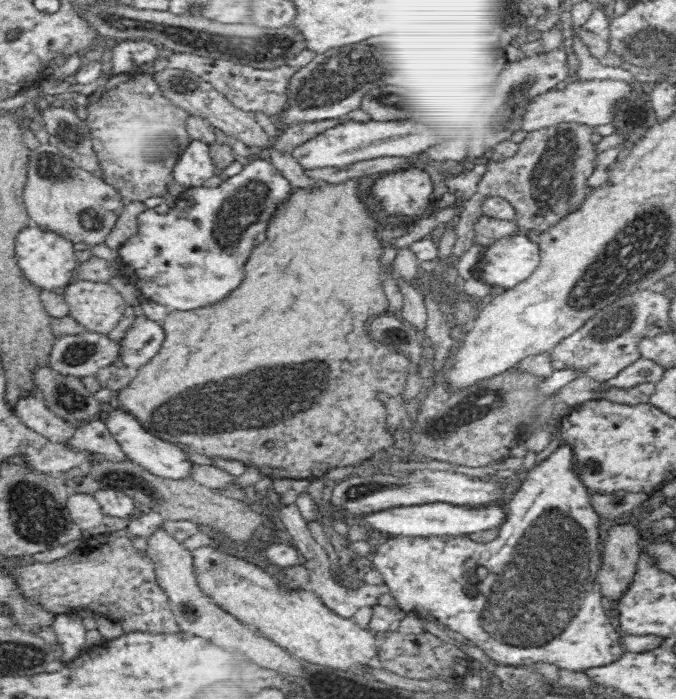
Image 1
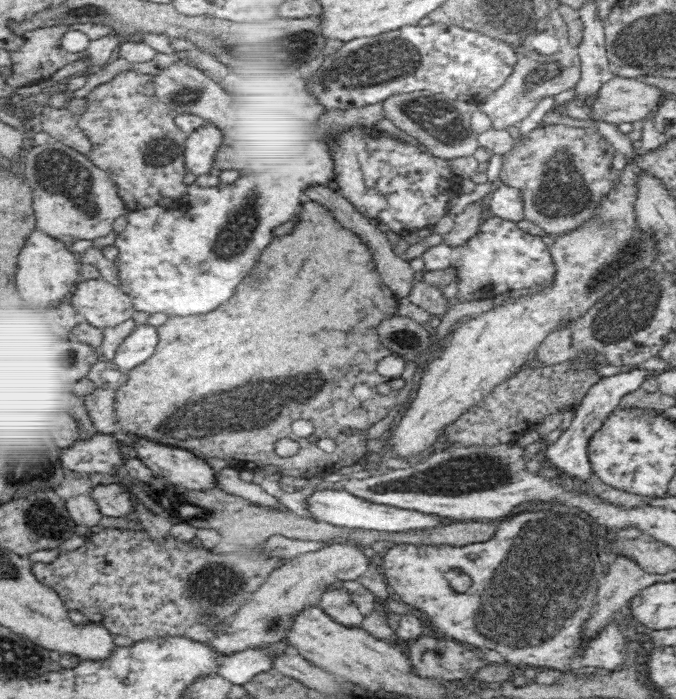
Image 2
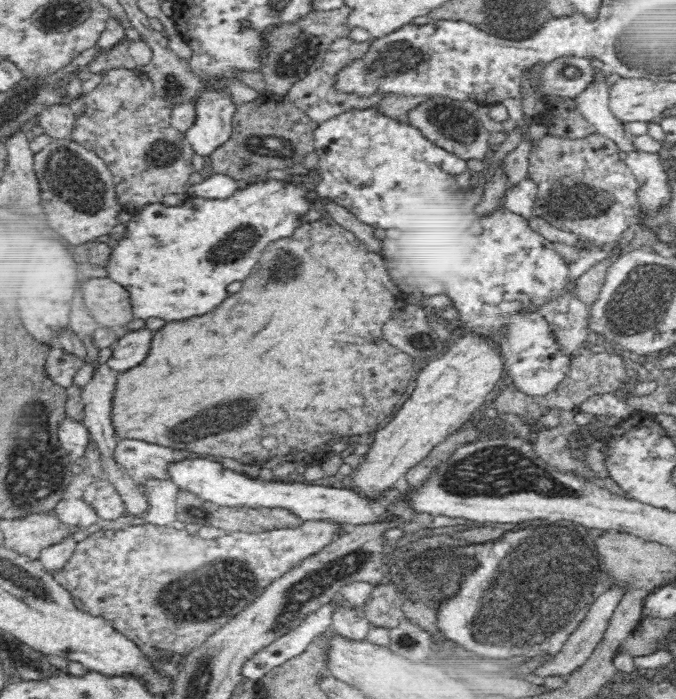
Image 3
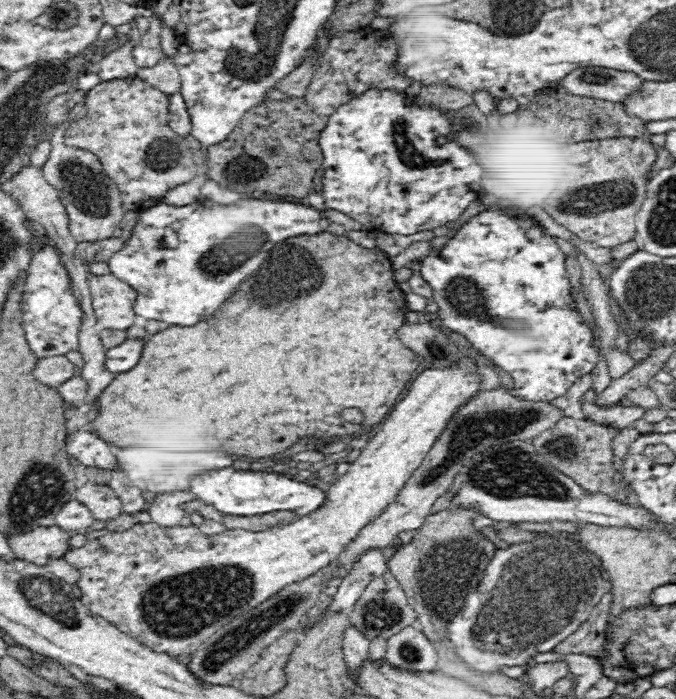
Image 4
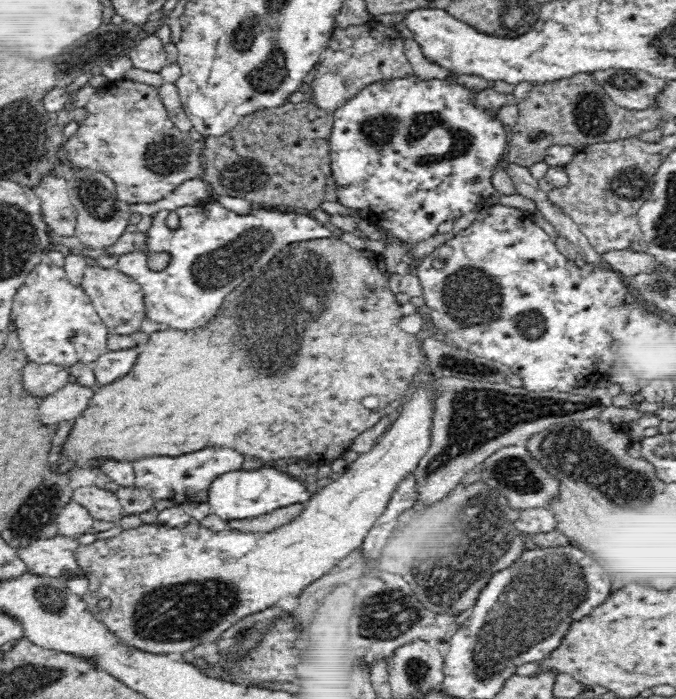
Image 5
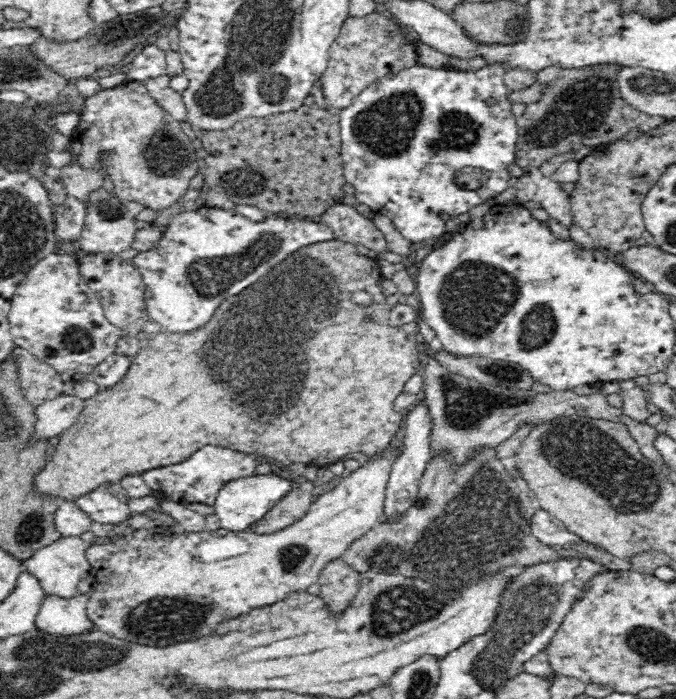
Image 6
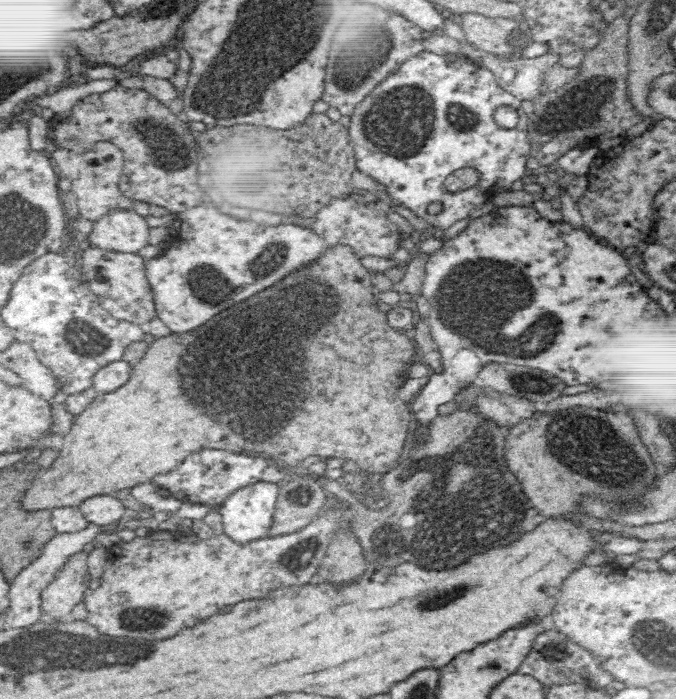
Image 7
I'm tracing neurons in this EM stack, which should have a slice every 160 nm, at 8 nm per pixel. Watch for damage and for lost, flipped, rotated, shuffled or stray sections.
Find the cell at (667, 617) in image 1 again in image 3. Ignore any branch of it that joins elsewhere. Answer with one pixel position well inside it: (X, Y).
(668, 601)

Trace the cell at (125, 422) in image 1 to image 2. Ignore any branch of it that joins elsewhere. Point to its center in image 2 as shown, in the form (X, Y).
(181, 467)

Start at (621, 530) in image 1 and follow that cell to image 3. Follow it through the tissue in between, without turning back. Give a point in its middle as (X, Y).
(576, 651)

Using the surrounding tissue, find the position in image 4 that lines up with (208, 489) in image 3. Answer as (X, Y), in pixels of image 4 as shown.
(208, 489)

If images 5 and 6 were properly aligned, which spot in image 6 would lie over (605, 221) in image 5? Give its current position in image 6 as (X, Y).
(605, 221)

